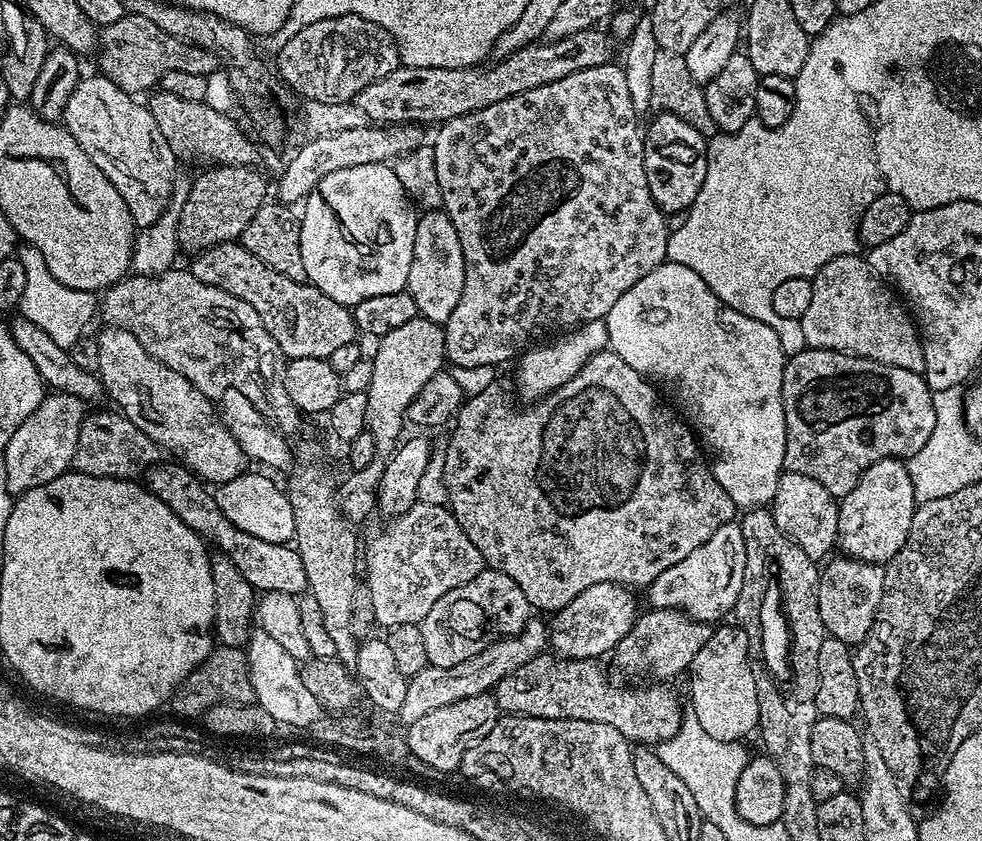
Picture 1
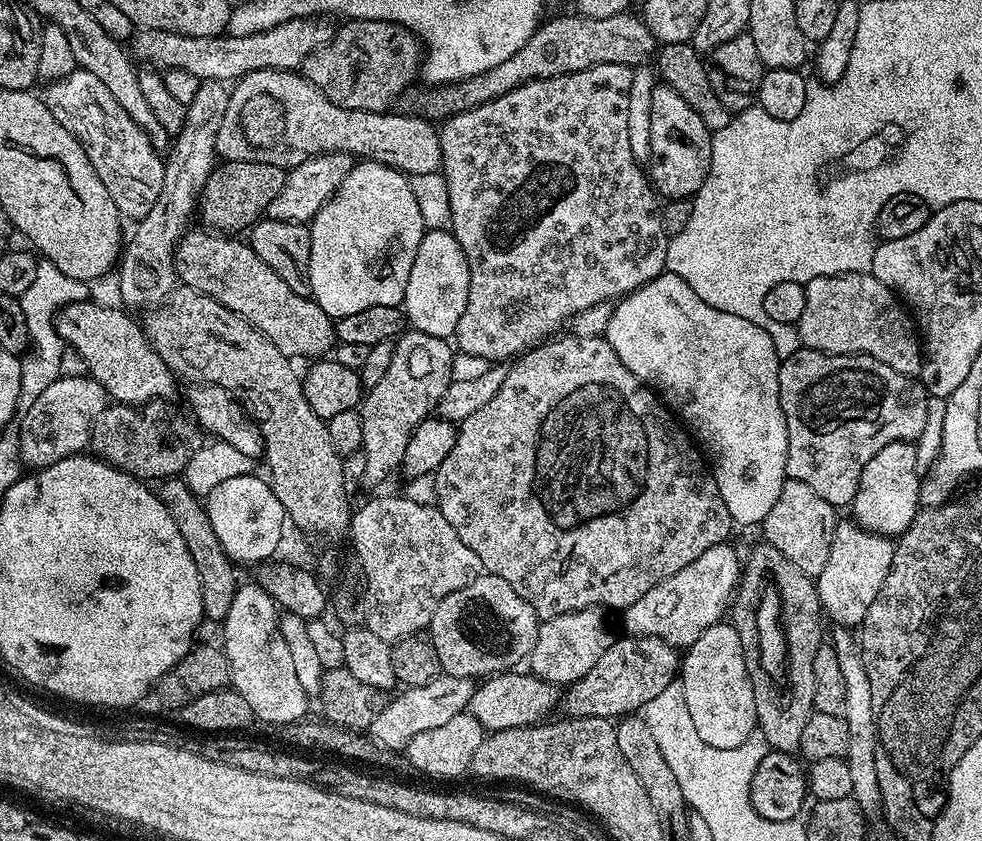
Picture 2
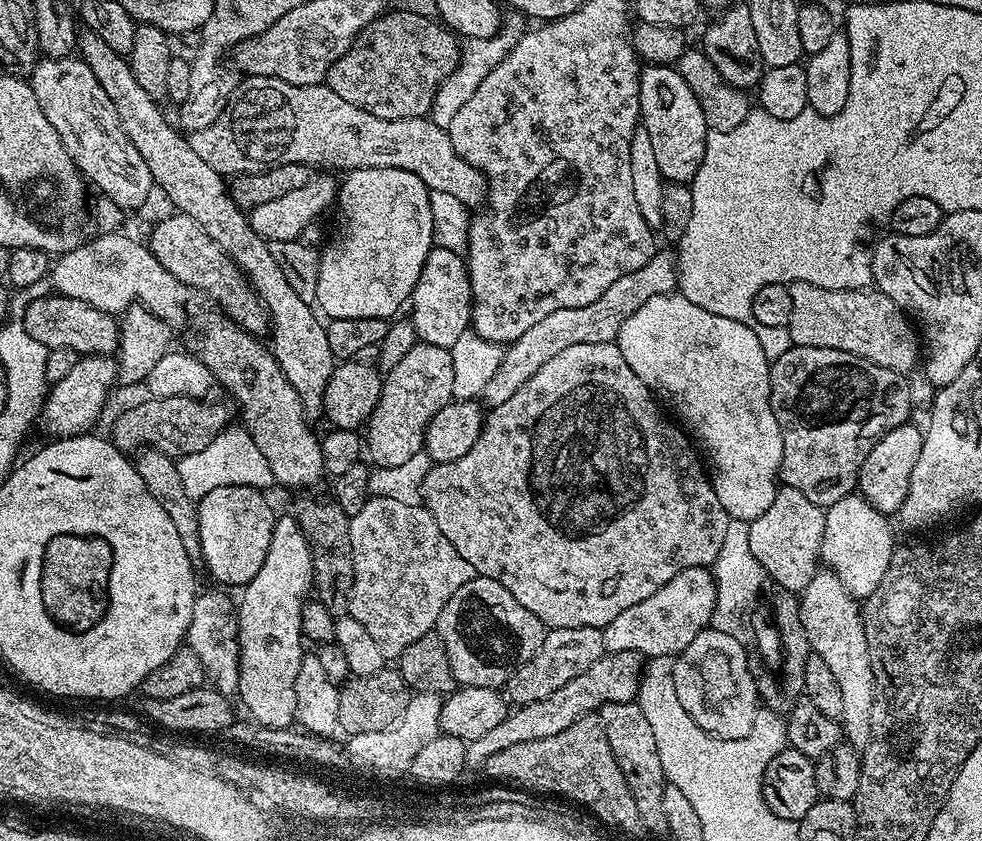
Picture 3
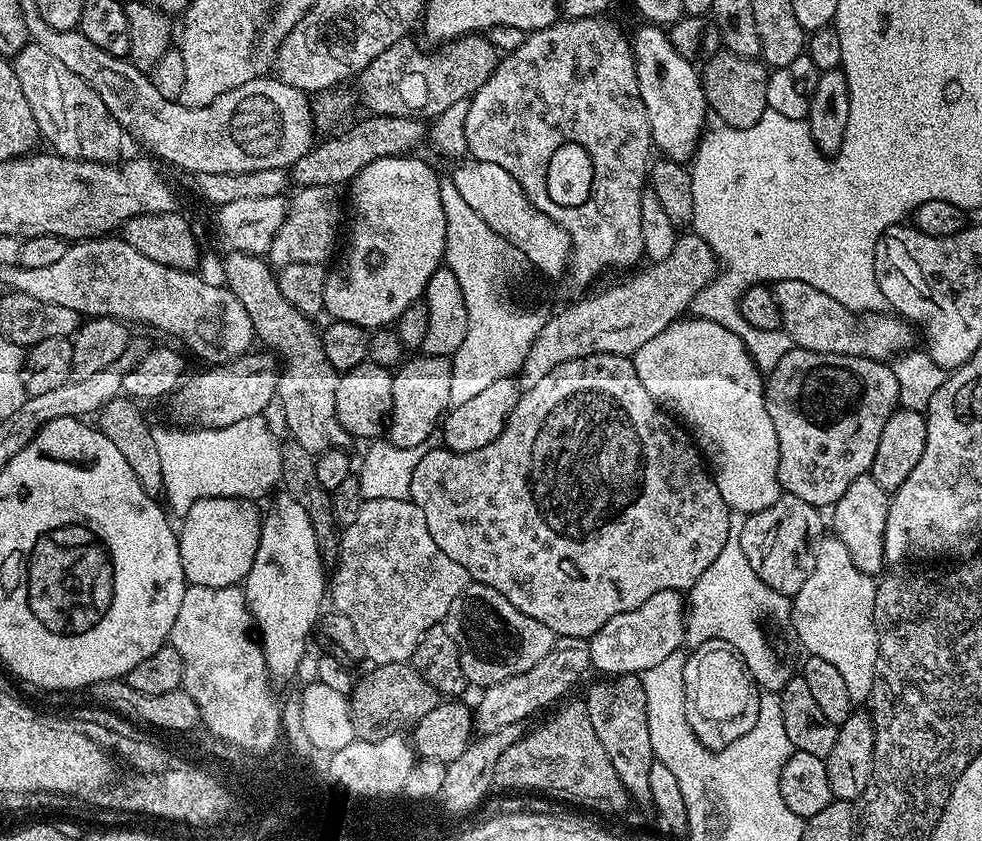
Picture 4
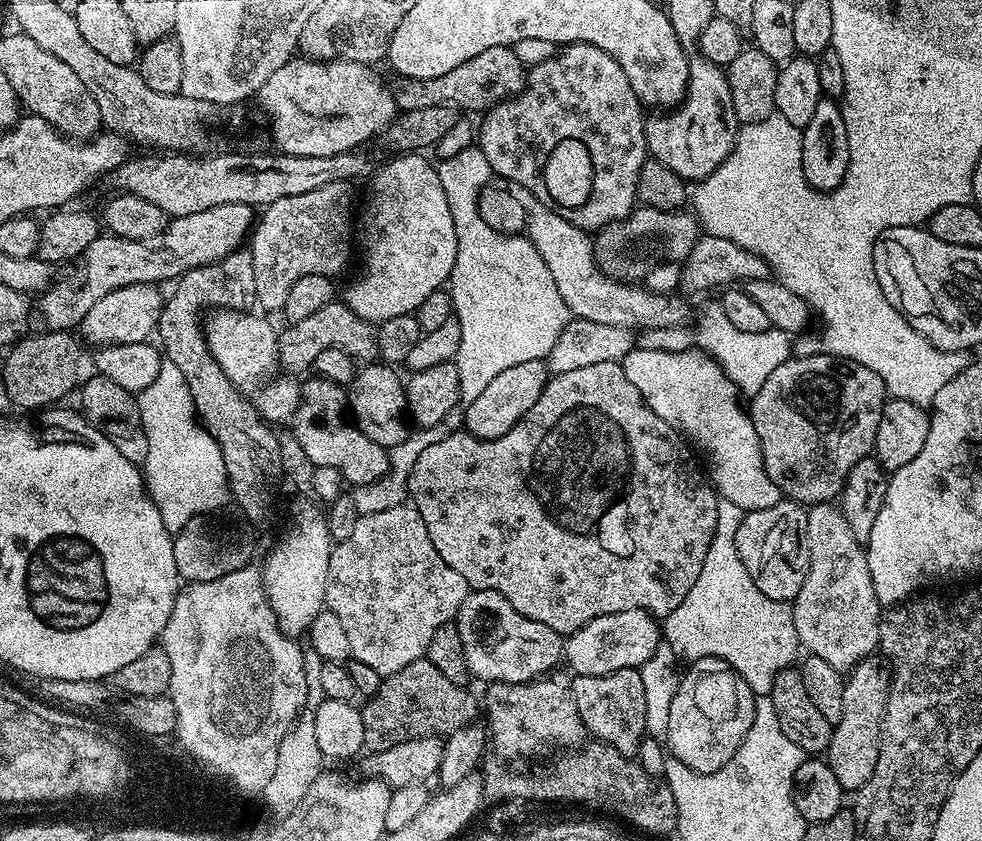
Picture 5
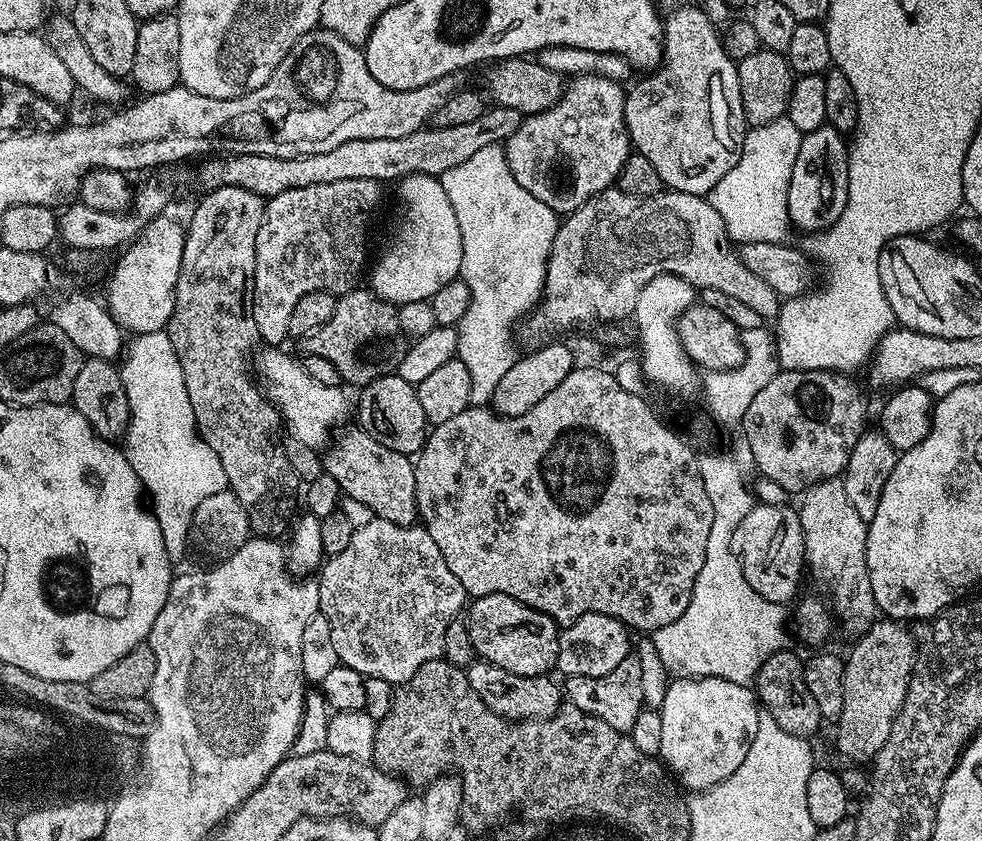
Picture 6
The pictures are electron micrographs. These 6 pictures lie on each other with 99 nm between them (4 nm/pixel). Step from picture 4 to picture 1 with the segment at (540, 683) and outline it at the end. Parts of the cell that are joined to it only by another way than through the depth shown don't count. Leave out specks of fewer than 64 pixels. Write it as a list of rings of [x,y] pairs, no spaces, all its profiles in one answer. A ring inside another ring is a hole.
[[[598,582],[590,590],[582,590],[574,602],[561,608],[550,620],[550,648],[555,655],[566,660],[596,660],[606,657],[630,633],[638,617],[637,593],[614,582]]]

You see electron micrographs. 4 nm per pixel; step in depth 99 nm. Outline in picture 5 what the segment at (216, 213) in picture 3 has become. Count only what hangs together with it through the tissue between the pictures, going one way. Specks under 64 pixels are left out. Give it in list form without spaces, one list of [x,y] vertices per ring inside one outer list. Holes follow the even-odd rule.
[[[312,378],[312,381],[302,388],[300,410],[294,417],[294,431],[298,442],[302,442],[302,450],[306,450],[306,458],[316,466],[331,466],[344,476],[349,485],[373,484],[376,480],[383,480],[390,471],[389,449],[378,446],[374,438],[366,438],[357,424],[350,419],[350,396],[345,385],[335,384],[329,380]]]

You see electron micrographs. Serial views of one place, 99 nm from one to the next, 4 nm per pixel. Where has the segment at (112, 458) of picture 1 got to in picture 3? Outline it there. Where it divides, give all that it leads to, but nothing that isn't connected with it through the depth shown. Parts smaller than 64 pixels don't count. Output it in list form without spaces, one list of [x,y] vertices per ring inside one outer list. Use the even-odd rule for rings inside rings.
[[[153,396],[143,399],[138,401],[133,408],[126,409],[112,424],[110,439],[125,454],[135,454],[145,448],[153,448],[173,458],[198,454],[202,450],[206,450],[210,446],[210,442],[214,442],[214,438],[218,438],[218,434],[222,434],[230,424],[227,406],[219,404],[216,398],[195,400],[189,396],[179,396],[178,398]]]

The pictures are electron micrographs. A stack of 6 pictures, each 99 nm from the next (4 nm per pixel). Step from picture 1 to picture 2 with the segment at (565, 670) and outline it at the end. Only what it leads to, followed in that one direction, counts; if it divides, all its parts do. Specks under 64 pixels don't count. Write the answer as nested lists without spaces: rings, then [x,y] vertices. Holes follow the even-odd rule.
[[[509,670],[487,677],[476,684],[467,711],[489,733],[501,732],[507,728],[526,728],[545,719],[552,707],[557,707],[562,692],[557,685],[540,680],[528,670]]]

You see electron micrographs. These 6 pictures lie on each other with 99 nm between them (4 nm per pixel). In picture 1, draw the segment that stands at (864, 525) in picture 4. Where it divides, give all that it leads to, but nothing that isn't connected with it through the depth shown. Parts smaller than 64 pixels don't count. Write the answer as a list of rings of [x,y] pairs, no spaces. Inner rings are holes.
[[[843,554],[837,557],[837,560],[829,559],[820,573],[818,614],[822,614],[822,626],[827,635],[838,638],[843,644],[858,646],[866,634],[870,634],[870,626],[882,602],[884,568]]]

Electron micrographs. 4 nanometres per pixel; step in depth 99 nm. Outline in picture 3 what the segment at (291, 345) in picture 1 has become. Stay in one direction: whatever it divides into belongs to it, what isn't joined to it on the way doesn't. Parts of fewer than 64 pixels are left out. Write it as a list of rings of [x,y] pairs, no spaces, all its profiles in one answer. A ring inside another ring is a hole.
[[[184,212],[171,214],[165,220],[160,220],[152,228],[152,233],[146,237],[148,249],[158,258],[162,270],[170,270],[178,282],[182,282],[193,293],[201,292],[209,296],[214,303],[220,304],[225,317],[231,320],[245,332],[253,334],[267,333],[270,328],[268,309],[260,301],[260,295],[252,289],[252,283],[224,251]]]

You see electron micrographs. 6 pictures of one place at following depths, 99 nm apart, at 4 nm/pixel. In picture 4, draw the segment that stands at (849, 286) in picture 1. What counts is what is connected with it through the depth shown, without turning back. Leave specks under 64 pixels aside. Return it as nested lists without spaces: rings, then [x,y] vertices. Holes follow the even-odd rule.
[[[786,278],[785,280],[777,280],[771,285],[772,294],[778,302],[778,310],[782,314],[782,322],[784,323],[783,331],[792,339],[793,345],[798,348],[805,348],[811,352],[829,352],[830,354],[842,354],[843,356],[865,356],[871,360],[891,361],[893,358],[909,351],[913,347],[912,332],[914,336],[914,328],[909,321],[901,318],[896,314],[885,314],[884,312],[865,312],[863,314],[853,314],[848,311],[846,306],[842,306],[842,302],[834,302],[834,298],[830,298],[826,294],[822,294],[822,290],[814,290],[814,286],[810,286],[810,282],[802,282],[794,278]]]

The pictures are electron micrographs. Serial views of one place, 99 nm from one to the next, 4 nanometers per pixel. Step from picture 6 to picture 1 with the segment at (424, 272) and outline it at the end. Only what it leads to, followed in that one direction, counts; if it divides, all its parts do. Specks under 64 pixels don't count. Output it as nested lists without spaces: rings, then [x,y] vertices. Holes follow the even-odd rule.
[[[391,163],[350,166],[328,174],[302,204],[300,237],[302,266],[306,266],[307,283],[314,285],[326,298],[354,306],[378,294],[403,292],[408,287],[410,262],[414,258],[414,234],[417,209],[409,200]]]

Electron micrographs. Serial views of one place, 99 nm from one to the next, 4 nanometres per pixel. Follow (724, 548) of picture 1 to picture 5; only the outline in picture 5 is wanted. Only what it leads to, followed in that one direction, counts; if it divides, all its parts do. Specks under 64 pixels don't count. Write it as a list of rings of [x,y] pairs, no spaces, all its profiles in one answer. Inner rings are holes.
[[[641,608],[622,610],[618,614],[606,614],[586,622],[582,630],[567,637],[563,655],[566,664],[577,676],[601,676],[623,668],[639,668],[654,654],[662,642],[662,628],[657,617]]]

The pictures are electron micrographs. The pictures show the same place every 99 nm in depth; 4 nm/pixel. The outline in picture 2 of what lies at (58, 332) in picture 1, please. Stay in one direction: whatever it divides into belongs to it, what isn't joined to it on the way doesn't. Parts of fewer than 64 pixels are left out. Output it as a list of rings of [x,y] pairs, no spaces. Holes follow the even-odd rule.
[[[39,259],[37,277],[34,278],[33,284],[29,285],[29,289],[19,297],[23,314],[26,315],[28,336],[32,345],[21,357],[22,372],[28,372],[28,364],[32,364],[32,376],[40,376],[40,372],[48,368],[52,377],[60,378],[62,354],[66,345],[56,332],[55,315],[61,307],[89,299],[92,294],[89,288],[91,287],[87,281],[69,278],[49,260]]]

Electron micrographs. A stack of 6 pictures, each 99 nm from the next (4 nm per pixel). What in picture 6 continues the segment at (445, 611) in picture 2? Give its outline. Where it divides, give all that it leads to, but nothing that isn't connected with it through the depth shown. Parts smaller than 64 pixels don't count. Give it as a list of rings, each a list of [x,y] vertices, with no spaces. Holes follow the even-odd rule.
[[[486,594],[475,597],[467,605],[466,619],[472,650],[479,659],[502,666],[502,670],[510,670],[510,674],[523,676],[542,676],[556,668],[558,625],[546,614],[535,612],[506,594]]]

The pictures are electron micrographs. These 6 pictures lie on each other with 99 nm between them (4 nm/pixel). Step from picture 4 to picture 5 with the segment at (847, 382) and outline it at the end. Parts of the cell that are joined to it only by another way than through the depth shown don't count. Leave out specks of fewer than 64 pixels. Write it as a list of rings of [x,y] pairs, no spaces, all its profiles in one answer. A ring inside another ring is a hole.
[[[796,354],[793,355],[792,359],[782,362],[782,366],[778,366],[778,370],[774,370],[774,374],[770,374],[770,378],[766,378],[766,383],[762,386],[762,390],[758,390],[758,394],[751,397],[750,400],[750,415],[754,422],[754,430],[758,434],[758,442],[762,446],[762,458],[766,466],[766,474],[772,479],[774,486],[780,488],[781,493],[787,499],[794,500],[797,504],[805,506],[835,501],[840,493],[843,492],[848,471],[854,466],[858,466],[858,462],[862,462],[862,458],[869,456],[875,449],[878,422],[882,422],[882,410],[886,403],[886,393],[882,378],[878,374],[874,374],[874,370],[870,370],[870,366],[862,366],[858,362],[843,360],[837,356],[815,355],[800,356],[800,354]]]

